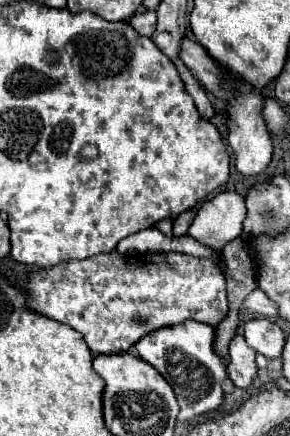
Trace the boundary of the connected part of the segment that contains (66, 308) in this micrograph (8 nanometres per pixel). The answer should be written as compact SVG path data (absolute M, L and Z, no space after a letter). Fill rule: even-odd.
M111 252L111 256L93 256L91 260L71 260L71 264L31 270L27 274L27 282L21 282L19 288L27 294L25 306L29 310L77 330L93 354L127 352L149 332L175 326L185 320L217 326L227 314L226 281L220 265L211 258L195 258L179 252L137 256L119 256L119 252Z

